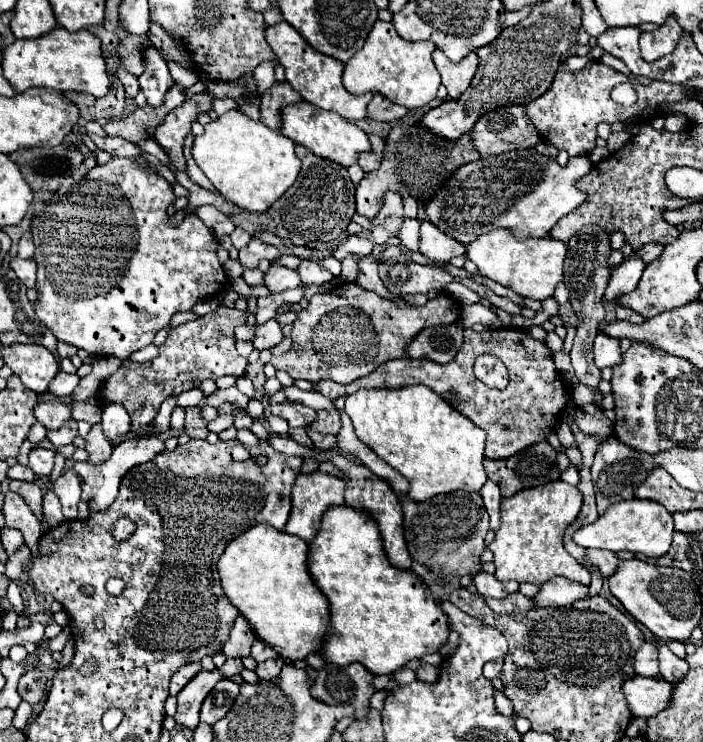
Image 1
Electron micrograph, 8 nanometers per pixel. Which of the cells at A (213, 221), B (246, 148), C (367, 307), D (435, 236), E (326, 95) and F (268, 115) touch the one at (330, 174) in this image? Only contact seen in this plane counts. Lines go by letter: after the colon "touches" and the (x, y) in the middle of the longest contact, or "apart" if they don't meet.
A: touches (232, 221)
B: touches (287, 190)
C: apart
D: apart
E: apart
F: apart

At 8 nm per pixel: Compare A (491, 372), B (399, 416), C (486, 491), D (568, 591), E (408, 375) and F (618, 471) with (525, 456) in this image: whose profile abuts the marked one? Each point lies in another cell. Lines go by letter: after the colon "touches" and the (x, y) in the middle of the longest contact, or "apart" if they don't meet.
A: apart
B: touches (484, 468)
C: touches (497, 485)
D: apart
E: touches (516, 453)
F: apart

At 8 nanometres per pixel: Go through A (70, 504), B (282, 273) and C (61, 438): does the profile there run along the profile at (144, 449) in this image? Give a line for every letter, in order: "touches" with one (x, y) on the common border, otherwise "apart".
A: touches (79, 482)
B: apart
C: apart

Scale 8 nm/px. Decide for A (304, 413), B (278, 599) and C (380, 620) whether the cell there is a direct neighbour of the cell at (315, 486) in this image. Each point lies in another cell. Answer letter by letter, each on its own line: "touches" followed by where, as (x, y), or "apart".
A: apart
B: touches (296, 536)
C: touches (321, 520)

